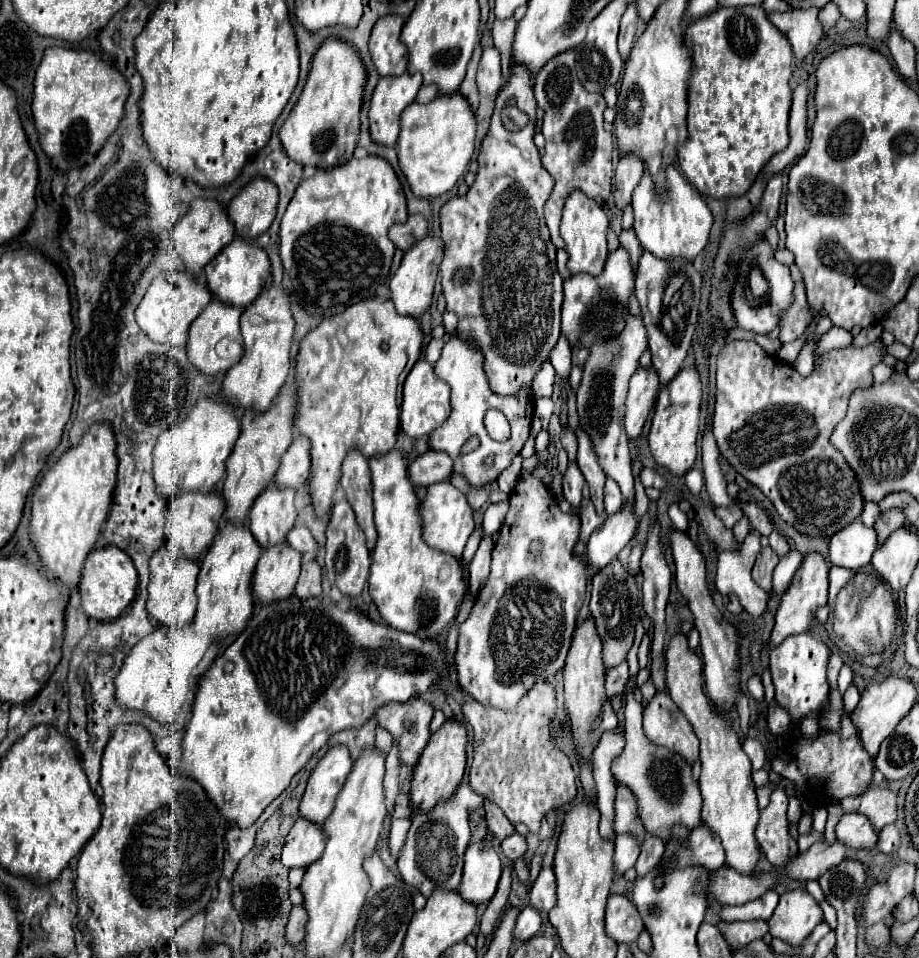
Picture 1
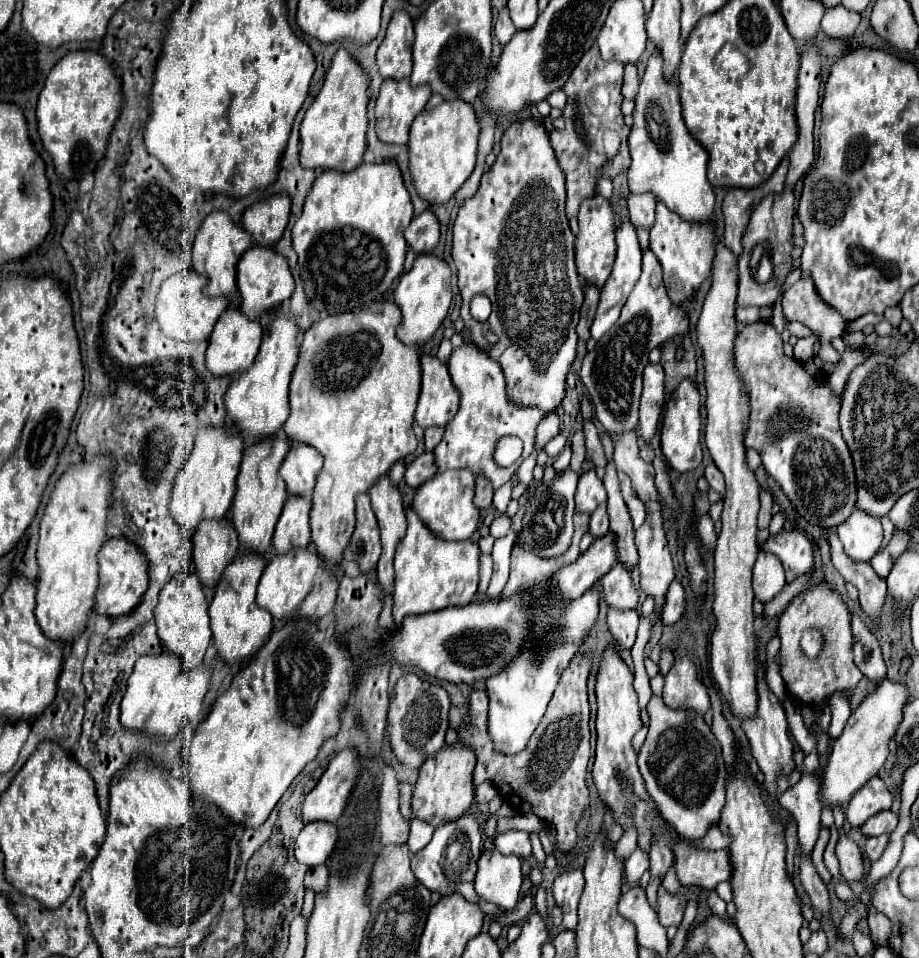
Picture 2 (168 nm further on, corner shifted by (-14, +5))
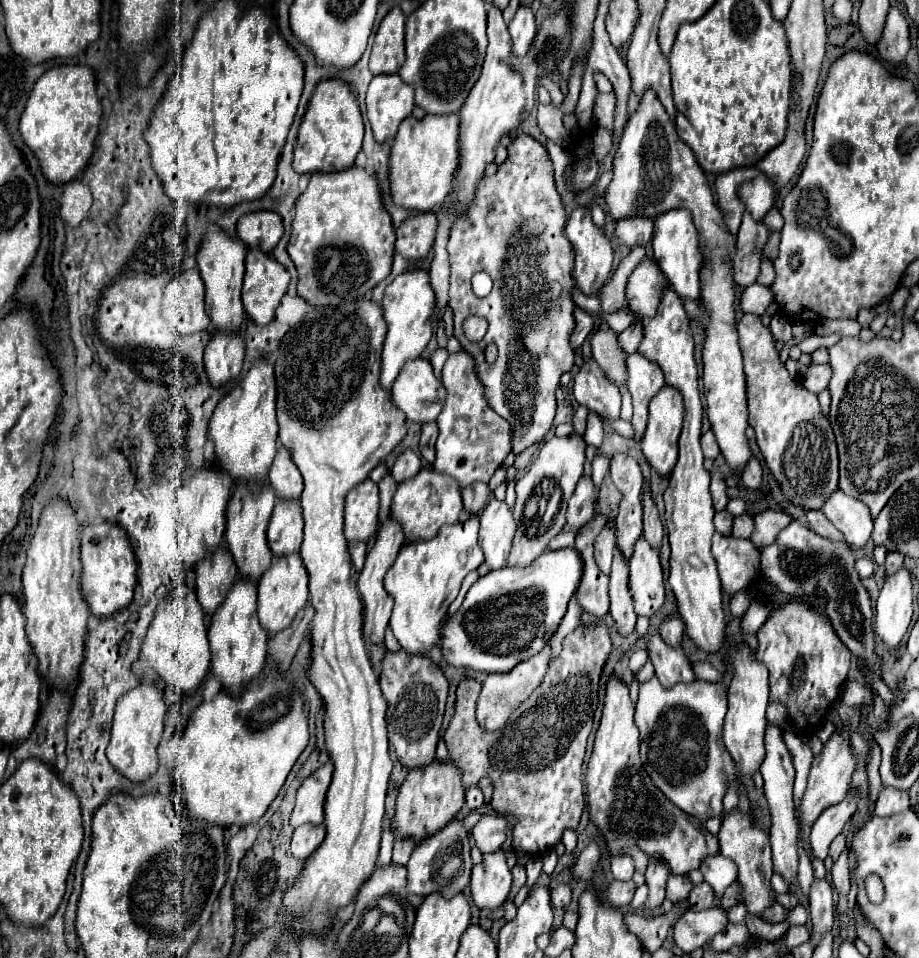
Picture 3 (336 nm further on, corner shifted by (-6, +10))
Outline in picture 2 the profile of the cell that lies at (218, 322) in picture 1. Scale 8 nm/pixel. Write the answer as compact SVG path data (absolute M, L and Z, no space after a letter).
M229 307L227 311L223 311L211 333L207 347L207 369L211 369L211 373L215 373L217 377L233 377L247 371L259 353L261 339L261 323L257 319L249 319L239 307Z

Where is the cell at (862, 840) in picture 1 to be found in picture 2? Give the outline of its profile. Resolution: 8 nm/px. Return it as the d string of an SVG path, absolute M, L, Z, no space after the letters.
M881 777L869 779L851 799L845 809L845 817L853 829L859 829L871 815L891 809L893 795L887 789L885 781Z

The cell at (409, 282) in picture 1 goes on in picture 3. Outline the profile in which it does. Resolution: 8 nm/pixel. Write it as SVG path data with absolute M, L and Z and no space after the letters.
M413 268L399 274L385 290L383 296L383 312L387 322L387 338L383 346L383 362L381 362L381 384L391 390L393 380L397 378L405 360L419 358L423 348L429 344L433 336L433 312L435 312L435 292L429 282L429 274L425 270Z

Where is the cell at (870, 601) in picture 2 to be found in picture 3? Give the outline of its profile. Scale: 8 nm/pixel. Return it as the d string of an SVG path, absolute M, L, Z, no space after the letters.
M809 510L807 512L807 520L809 520L809 528L813 532L817 532L819 536L827 536L833 542L845 542L843 534L837 532L837 528L823 516L821 510Z

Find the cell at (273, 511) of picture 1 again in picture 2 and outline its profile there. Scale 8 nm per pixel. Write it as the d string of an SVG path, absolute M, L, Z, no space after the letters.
M307 497L287 499L273 535L273 547L277 553L287 553L287 549L307 547L311 543L309 511L311 501Z

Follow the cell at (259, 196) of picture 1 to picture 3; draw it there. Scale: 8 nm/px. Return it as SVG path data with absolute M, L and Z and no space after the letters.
M269 210L249 212L239 218L237 236L249 248L261 248L263 252L271 252L283 236L281 216Z

